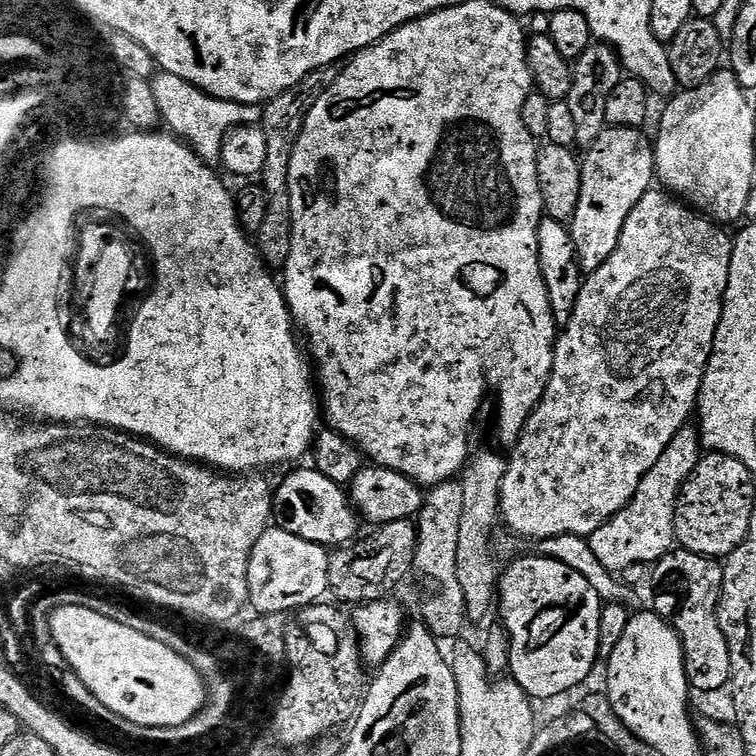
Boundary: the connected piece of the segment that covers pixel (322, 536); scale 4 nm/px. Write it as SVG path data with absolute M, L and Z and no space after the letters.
M297 467L280 488L274 492L274 520L279 527L290 534L298 534L298 538L306 538L306 542L321 544L323 548L335 550L343 548L357 539L356 520L358 513L350 499L349 493L339 484L335 484L326 474L317 472L315 467Z

